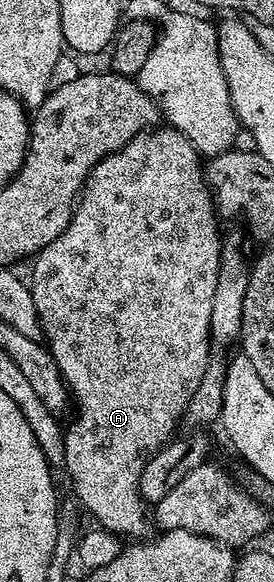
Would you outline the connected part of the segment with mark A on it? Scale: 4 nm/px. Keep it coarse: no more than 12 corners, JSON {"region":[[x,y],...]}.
{"region":[[163,124],[92,168],[29,277],[80,504],[144,461],[212,357],[223,248]]}

